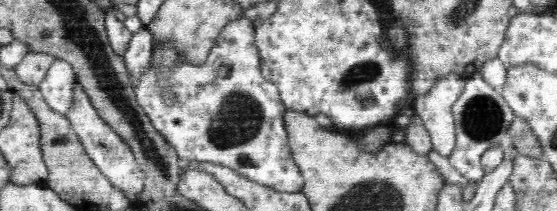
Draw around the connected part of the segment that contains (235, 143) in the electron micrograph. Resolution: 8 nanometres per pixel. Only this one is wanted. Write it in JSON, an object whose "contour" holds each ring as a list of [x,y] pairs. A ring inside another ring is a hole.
{"contour":[[[241,17],[223,28],[207,55],[207,61],[201,65],[177,61],[169,66],[159,66],[152,59],[134,87],[136,101],[153,127],[175,148],[182,162],[206,161],[213,165],[225,165],[251,181],[271,186],[279,193],[301,192],[304,179],[294,162],[284,122],[287,107],[281,102],[275,82],[263,78],[261,74],[262,59],[254,35],[252,20]],[[167,92],[171,92],[171,103],[163,102],[162,97]]]}

